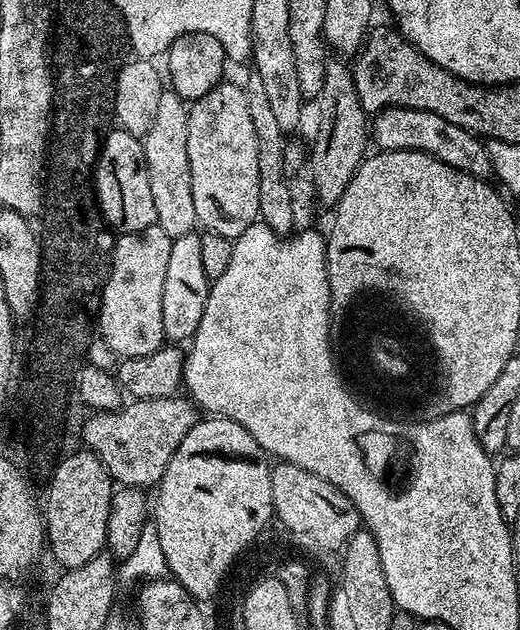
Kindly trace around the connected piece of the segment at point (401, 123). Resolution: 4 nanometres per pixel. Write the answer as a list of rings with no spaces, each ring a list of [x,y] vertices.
[[[403,106],[384,108],[373,115],[372,142],[373,145],[374,142],[378,145],[375,147],[379,151],[419,150],[460,172],[477,178],[489,179],[492,174],[483,139],[456,124],[448,124],[448,120],[444,120],[444,116],[436,116],[436,112]]]

